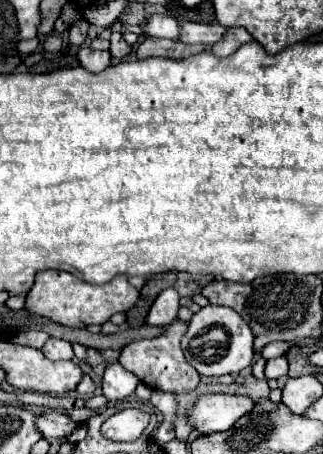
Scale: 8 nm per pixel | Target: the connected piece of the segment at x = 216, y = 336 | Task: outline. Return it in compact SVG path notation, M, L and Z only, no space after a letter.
M206 305L198 313L192 315L188 323L188 331L182 339L182 351L186 361L204 377L220 377L234 375L252 365L254 349L252 349L252 331L248 323L228 307Z

